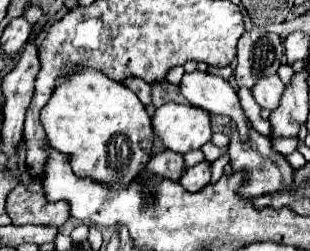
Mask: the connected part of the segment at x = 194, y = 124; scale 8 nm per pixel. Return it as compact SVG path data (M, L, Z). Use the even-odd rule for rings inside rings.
M163 104L155 110L151 124L161 144L179 154L199 150L211 140L209 114L203 108L191 104Z

